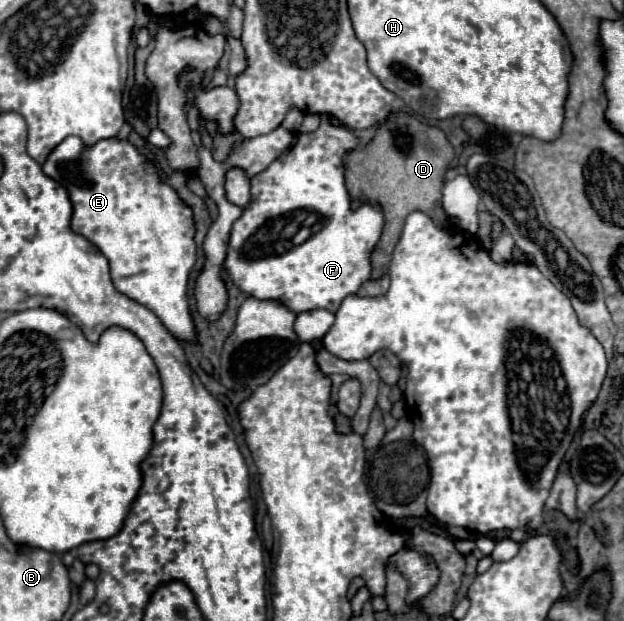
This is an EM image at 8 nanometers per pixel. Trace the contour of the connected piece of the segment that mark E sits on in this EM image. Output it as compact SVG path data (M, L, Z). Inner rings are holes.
M68 136L52 150L42 170L46 176L50 176L68 190L74 204L72 230L96 244L98 250L108 258L116 290L152 310L178 340L194 344L196 328L190 316L186 296L188 274L196 262L192 210L178 198L178 194L168 184L160 182L156 170L130 142L118 142L116 138L100 140L98 144L86 148L78 136Z

